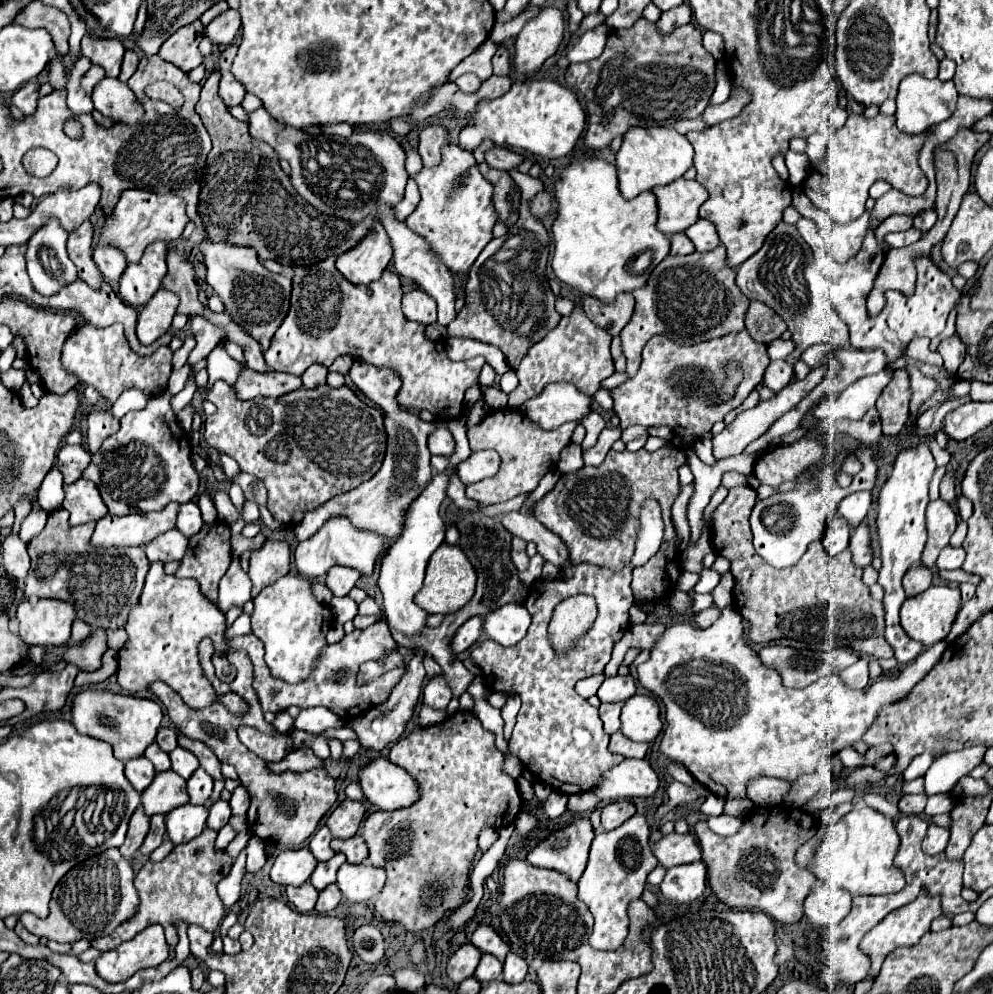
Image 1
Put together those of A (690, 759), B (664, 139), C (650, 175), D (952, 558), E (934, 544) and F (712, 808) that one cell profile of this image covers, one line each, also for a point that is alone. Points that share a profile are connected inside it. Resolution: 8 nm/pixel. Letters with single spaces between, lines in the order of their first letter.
A
B C
D
E
F

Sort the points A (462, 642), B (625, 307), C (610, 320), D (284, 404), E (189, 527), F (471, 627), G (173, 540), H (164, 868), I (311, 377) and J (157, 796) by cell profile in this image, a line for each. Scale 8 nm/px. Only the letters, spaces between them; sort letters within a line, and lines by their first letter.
A F
B C
D
E
G
H
I
J

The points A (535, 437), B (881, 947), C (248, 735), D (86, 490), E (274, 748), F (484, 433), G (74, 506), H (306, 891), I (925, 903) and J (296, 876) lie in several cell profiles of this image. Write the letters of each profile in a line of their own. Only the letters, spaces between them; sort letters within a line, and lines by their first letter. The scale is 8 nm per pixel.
A F
B I
C E
D G
H
J

